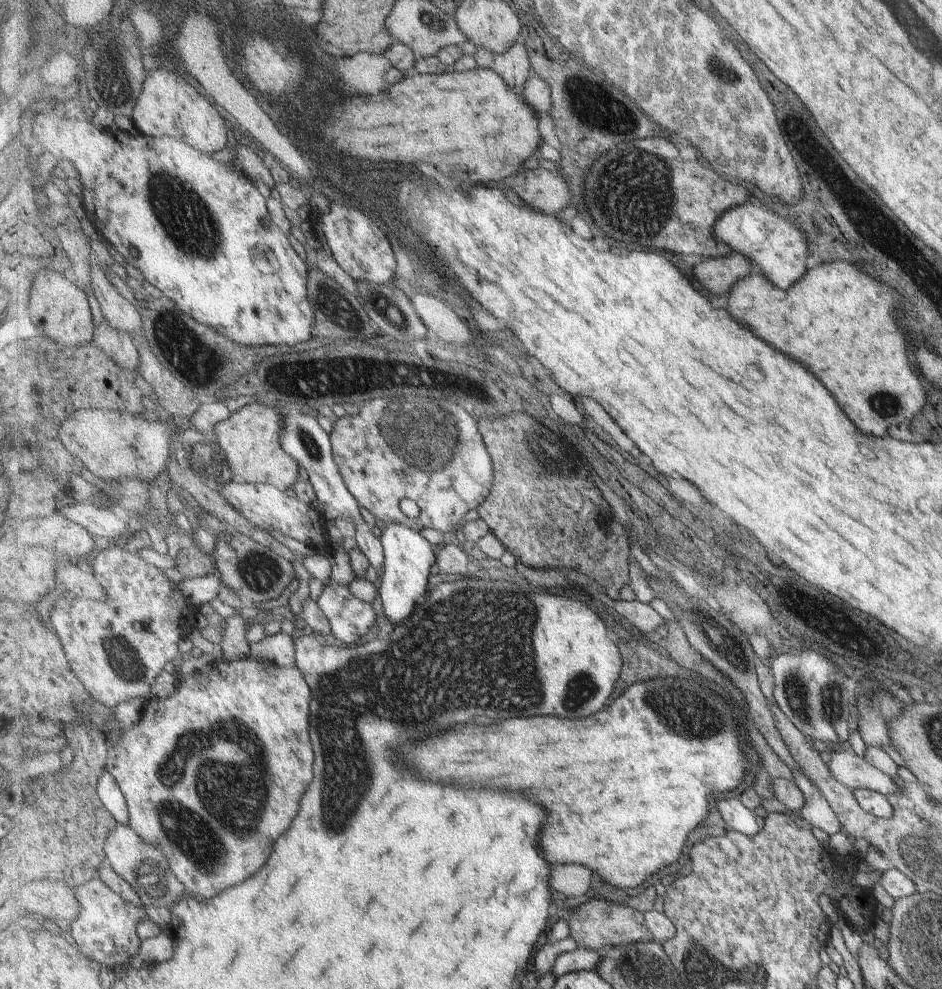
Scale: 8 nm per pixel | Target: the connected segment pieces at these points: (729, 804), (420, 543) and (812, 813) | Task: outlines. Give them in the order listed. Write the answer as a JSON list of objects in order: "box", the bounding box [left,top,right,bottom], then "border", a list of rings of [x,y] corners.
[{"box":[717,795,759,836],"border":[[[726,795],[725,798],[718,800],[717,807],[720,816],[722,816],[722,818],[725,820],[729,830],[738,831],[743,835],[748,836],[754,836],[759,831],[759,827],[756,823],[752,810],[746,808],[738,797],[731,798],[729,795]]]},{"box":[379,523,438,627],"border":[[[386,523],[384,532],[379,532],[387,552],[383,574],[380,577],[380,594],[384,613],[396,627],[404,624],[416,611],[418,600],[426,598],[430,592],[431,580],[437,572],[438,548],[420,530],[401,523]]]},{"box":[797,777,842,836],"border":[[[806,777],[806,784],[797,784],[797,786],[803,792],[805,799],[798,814],[811,826],[816,826],[826,832],[828,836],[841,832],[842,828],[838,817],[820,791],[813,786],[811,780]]]}]

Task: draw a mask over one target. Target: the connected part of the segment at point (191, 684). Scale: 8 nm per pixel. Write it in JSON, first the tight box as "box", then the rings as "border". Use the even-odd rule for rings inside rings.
{"box":[108,658,316,900],"border":[[[256,658],[227,665],[213,665],[207,674],[198,678],[189,676],[181,680],[175,694],[166,696],[165,699],[154,697],[145,702],[142,720],[129,727],[123,734],[122,740],[112,749],[108,760],[108,771],[117,778],[128,799],[131,826],[144,840],[161,847],[166,856],[169,856],[175,875],[186,885],[192,897],[212,900],[220,896],[224,890],[242,884],[248,878],[254,878],[270,862],[280,836],[284,836],[290,830],[292,822],[298,818],[302,798],[306,796],[310,784],[314,782],[316,752],[311,737],[313,698],[314,689],[298,664],[293,667],[273,666],[272,663]]]}

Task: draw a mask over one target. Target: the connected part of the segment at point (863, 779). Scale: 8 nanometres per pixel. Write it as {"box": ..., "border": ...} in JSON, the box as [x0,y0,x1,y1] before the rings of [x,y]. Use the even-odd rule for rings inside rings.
{"box":[826,747,902,796],"border":[[[844,747],[841,752],[827,756],[826,759],[831,776],[852,791],[870,789],[890,796],[902,792],[895,776],[891,777],[876,769],[849,747]]]}

